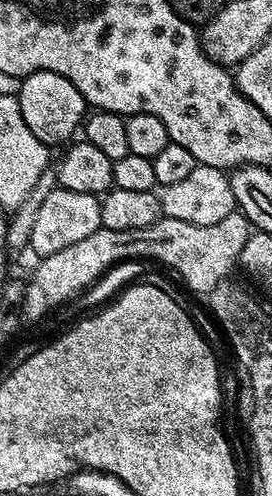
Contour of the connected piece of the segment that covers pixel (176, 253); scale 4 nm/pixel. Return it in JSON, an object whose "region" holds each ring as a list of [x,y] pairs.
{"region":[[[239,211],[227,215],[225,219],[210,225],[196,225],[195,223],[183,223],[179,219],[168,219],[169,237],[152,237],[154,234],[147,229],[139,231],[111,231],[110,229],[96,229],[87,239],[79,239],[79,243],[71,243],[71,247],[63,247],[63,251],[55,251],[55,255],[47,255],[40,258],[29,277],[29,286],[25,289],[25,313],[26,322],[41,321],[52,309],[60,307],[64,301],[72,299],[76,293],[81,293],[92,281],[97,281],[112,265],[125,261],[128,257],[150,257],[161,265],[170,265],[181,276],[181,281],[193,293],[207,295],[220,281],[226,280],[229,273],[238,264],[243,247],[251,236],[249,220]]]}

